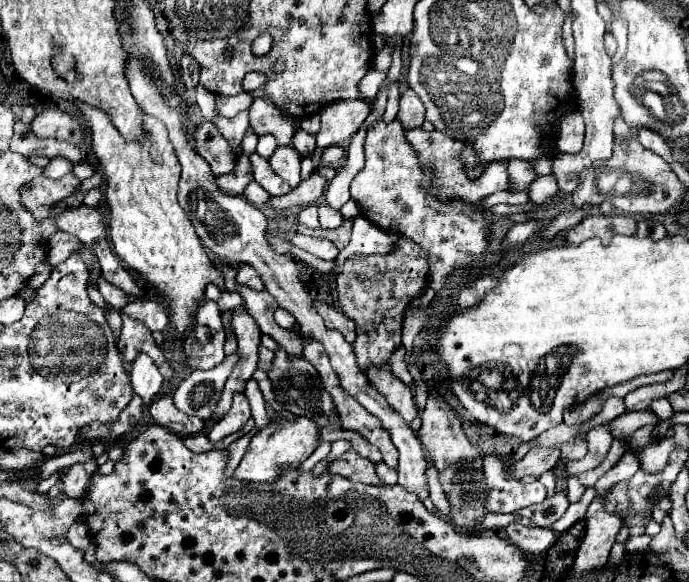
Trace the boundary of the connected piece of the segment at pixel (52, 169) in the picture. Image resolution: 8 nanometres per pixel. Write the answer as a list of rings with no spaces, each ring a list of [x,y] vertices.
[[[58,157],[58,159],[52,159],[52,161],[50,161],[50,165],[44,169],[44,175],[46,175],[46,177],[52,177],[52,179],[60,179],[60,177],[64,177],[66,173],[70,173],[72,167],[74,167],[74,165],[72,165],[68,159]]]

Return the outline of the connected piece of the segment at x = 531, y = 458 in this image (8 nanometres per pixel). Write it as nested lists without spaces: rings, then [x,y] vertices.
[[[530,449],[520,461],[510,465],[512,471],[508,471],[508,475],[514,479],[522,479],[528,475],[538,479],[542,473],[546,473],[554,467],[558,457],[560,457],[558,449]]]

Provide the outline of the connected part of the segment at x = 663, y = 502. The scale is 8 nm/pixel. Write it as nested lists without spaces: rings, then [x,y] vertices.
[[[666,497],[658,499],[658,501],[654,503],[654,509],[652,509],[652,517],[654,517],[654,521],[656,521],[656,523],[662,523],[664,517],[670,513],[670,509],[672,509],[672,505],[670,505],[670,501],[668,501]]]

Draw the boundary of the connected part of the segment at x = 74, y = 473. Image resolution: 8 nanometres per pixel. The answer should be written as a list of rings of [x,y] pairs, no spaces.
[[[90,460],[84,464],[76,464],[66,469],[62,473],[62,491],[68,497],[74,495],[84,495],[90,485],[90,478],[97,470],[97,464]]]

